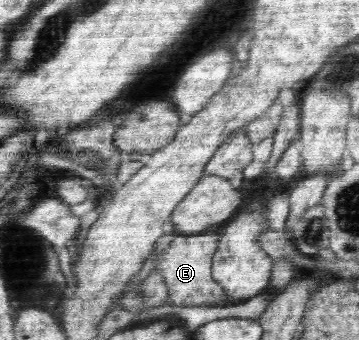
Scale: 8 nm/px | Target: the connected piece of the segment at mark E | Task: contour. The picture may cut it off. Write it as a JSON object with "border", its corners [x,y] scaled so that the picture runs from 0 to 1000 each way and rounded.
{"border":[[[543,685],[540,691],[493,691],[468,721],[471,729],[460,741],[448,741],[448,753],[421,753],[409,765],[409,776],[365,818],[359,838],[343,853],[343,865],[365,850],[373,850],[404,815],[412,815],[415,800],[426,788],[443,785],[460,821],[460,838],[471,850],[471,876],[454,888],[487,900],[529,903],[529,900],[582,900],[616,903],[669,894],[666,882],[641,882],[641,876],[618,853],[616,841],[593,824],[591,759],[607,726],[613,688],[571,688]]]}

